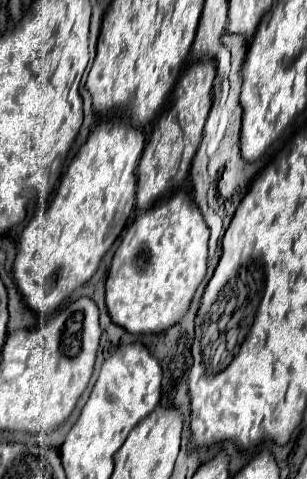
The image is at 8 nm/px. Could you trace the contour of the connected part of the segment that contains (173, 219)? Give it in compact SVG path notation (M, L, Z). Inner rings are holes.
M187 192L139 214L125 230L109 270L105 302L111 320L131 334L159 334L175 326L207 274L207 244L209 228Z

